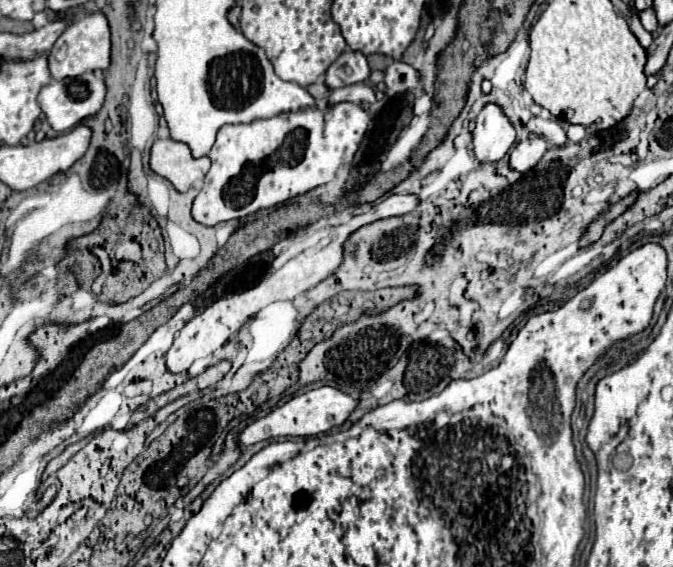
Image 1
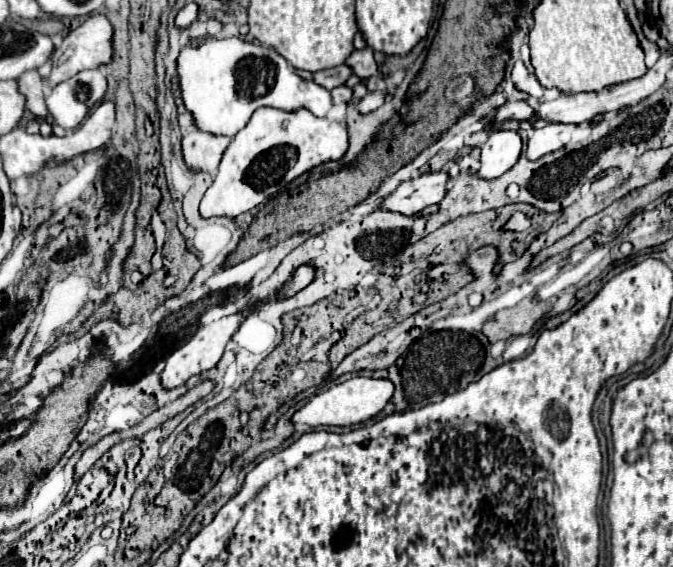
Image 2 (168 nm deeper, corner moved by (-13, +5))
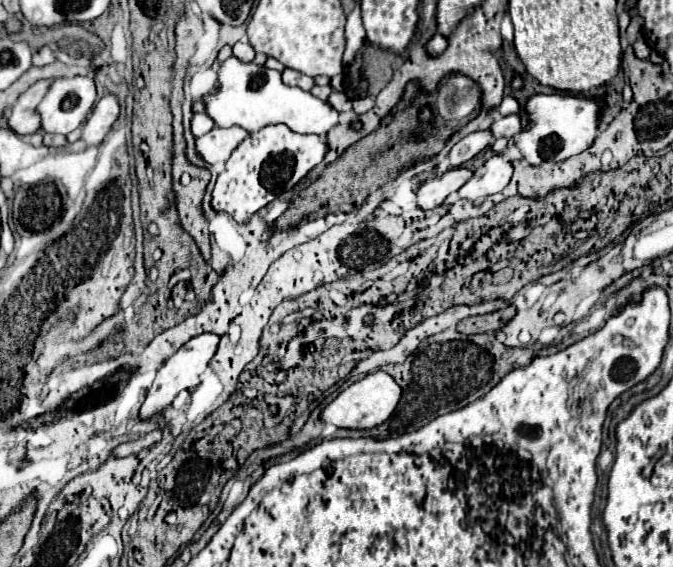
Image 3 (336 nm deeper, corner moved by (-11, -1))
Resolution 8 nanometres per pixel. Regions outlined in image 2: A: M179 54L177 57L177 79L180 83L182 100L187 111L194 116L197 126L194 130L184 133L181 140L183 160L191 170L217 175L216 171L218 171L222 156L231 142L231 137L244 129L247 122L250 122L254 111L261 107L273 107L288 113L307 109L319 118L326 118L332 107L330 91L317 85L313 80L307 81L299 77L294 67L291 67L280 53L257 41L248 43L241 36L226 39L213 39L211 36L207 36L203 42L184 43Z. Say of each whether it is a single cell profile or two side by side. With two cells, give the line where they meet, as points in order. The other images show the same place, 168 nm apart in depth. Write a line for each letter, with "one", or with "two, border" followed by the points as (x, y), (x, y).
A: two, border (196, 128), (215, 135), (226, 135), (230, 138)

